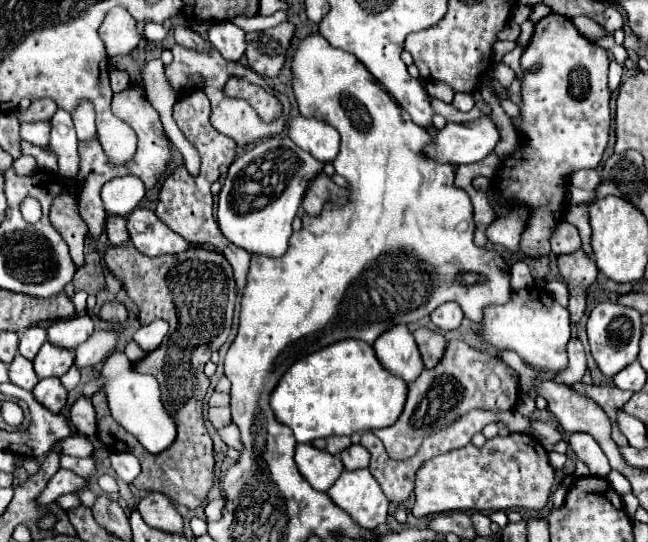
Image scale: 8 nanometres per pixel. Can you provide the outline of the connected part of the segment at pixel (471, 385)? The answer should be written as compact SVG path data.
M449 340L439 364L431 370L423 370L421 376L409 384L407 402L399 420L391 428L375 430L375 434L383 440L393 460L405 460L419 452L423 438L453 424L459 416L465 416L473 408L495 412L513 410L519 394L519 374L499 356L493 356L493 350L479 352L461 340Z

